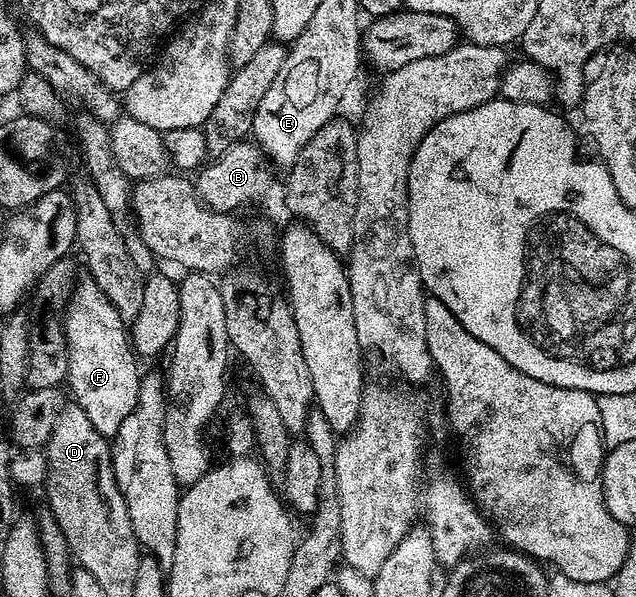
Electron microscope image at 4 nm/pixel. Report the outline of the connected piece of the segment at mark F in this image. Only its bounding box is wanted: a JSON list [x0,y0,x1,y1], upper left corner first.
[63,278,141,438]

